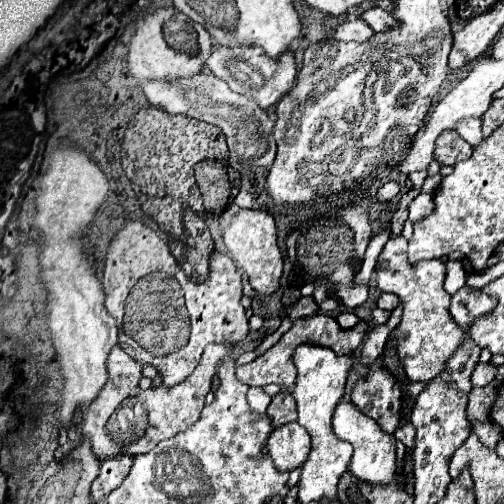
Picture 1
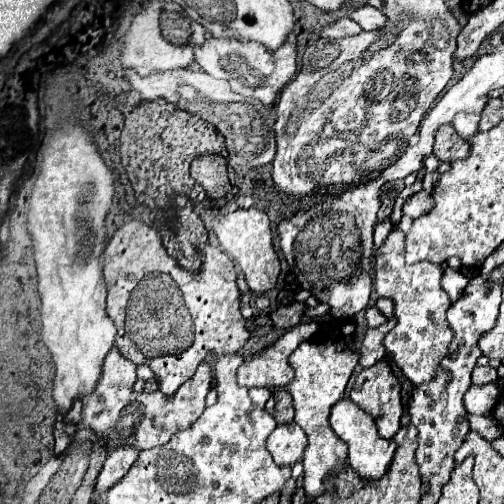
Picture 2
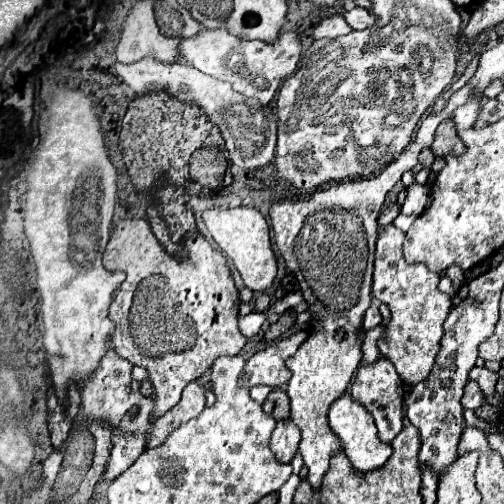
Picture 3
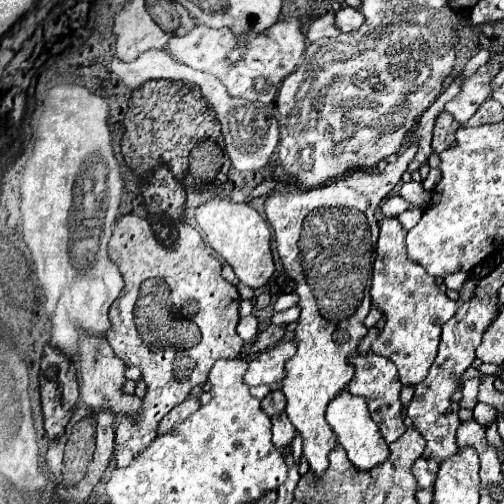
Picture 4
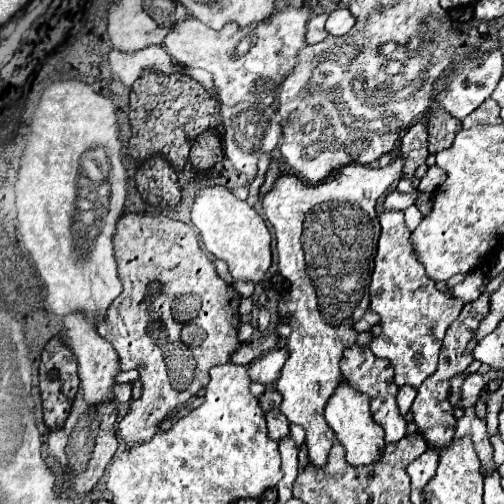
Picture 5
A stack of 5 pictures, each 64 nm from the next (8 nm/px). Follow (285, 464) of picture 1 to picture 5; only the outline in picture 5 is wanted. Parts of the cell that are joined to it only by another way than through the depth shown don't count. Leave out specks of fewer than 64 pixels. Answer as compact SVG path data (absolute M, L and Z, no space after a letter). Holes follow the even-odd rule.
M270 410L264 414L264 420L266 420L266 426L268 426L268 436L278 442L280 438L288 436L288 420L284 420L284 414L280 410Z

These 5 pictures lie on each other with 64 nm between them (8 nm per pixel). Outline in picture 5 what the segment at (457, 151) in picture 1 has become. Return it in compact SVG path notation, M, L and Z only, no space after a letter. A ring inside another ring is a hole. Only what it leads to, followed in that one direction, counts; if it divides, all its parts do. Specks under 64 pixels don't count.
M434 106L432 110L426 112L428 118L428 150L430 154L436 154L440 150L446 150L452 146L454 136L462 128L460 122L444 112L444 108Z

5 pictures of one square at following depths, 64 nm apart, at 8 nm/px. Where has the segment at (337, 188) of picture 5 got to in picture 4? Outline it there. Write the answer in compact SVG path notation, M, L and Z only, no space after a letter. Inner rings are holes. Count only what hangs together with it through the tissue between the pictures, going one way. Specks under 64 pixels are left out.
M416 144L408 146L400 152L400 156L390 162L382 172L362 172L354 170L346 176L324 184L320 188L300 190L294 184L286 184L280 190L274 190L268 194L264 212L268 222L274 228L276 234L276 250L282 260L282 266L286 274L296 282L296 294L298 294L298 326L294 332L296 342L296 354L286 362L286 376L282 380L282 392L286 396L286 414L296 430L304 436L304 456L310 464L310 470L320 476L328 468L328 454L336 448L336 434L328 426L324 412L328 402L346 388L346 384L352 378L352 366L348 364L348 356L356 354L358 340L366 336L366 328L362 326L364 318L370 312L370 278L372 278L372 262L376 258L376 242L378 242L378 220L376 220L376 208L392 192L392 188L402 180L402 174L406 172L412 156L416 154Z

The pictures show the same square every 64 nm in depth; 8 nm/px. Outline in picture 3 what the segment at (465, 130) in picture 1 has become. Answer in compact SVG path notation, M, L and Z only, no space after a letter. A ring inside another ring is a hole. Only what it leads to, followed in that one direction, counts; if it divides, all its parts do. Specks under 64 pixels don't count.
M472 98L468 100L464 106L456 108L454 110L454 122L456 122L456 128L458 130L466 130L466 128L472 128L476 116L478 116L478 110L480 110L480 98Z

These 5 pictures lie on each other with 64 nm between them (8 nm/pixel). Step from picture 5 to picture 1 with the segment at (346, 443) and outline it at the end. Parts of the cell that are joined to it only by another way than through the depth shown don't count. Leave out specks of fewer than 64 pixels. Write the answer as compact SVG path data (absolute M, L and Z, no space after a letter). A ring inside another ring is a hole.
M340 402L336 406L334 416L332 416L332 428L340 440L346 440L354 446L354 454L350 460L350 472L356 478L368 484L392 482L394 472L396 472L396 438L394 436L388 436L386 432L382 432L376 420L360 412L352 402Z

